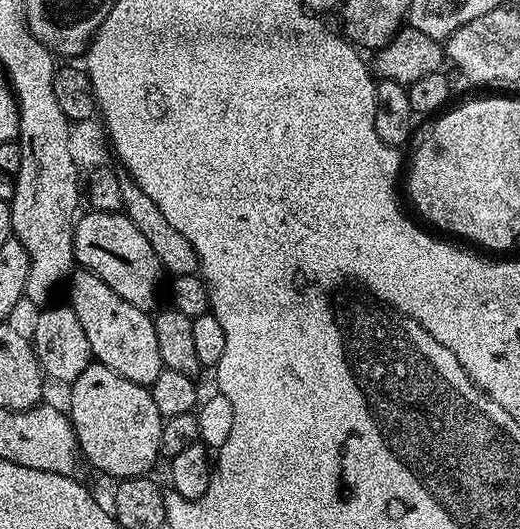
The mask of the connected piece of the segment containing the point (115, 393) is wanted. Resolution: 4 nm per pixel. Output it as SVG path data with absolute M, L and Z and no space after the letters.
M93 361L71 383L70 391L72 429L83 458L85 455L98 470L113 475L116 481L151 472L156 459L161 458L162 437L162 416L158 413L158 405L154 405L151 390Z

